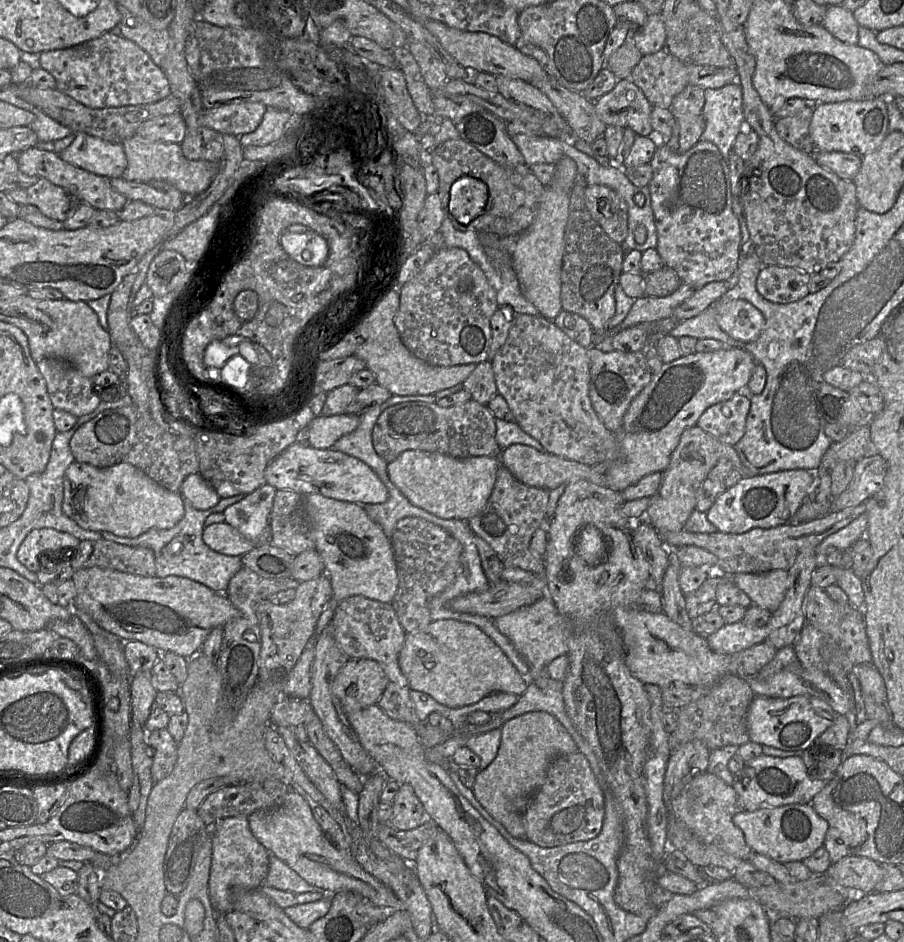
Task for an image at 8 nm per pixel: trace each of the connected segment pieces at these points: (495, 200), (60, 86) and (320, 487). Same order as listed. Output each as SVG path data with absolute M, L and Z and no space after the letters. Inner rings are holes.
M462 138L447 140L439 144L434 151L432 163L438 171L438 194L442 207L456 229L461 231L475 230L477 232L490 231L500 237L505 237L520 234L533 222L545 186L528 165L502 166ZM462 176L479 179L489 186L489 198L485 213L468 225L460 223L448 211L451 187Z
M108 31L73 47L44 51L40 66L56 80L56 89L96 109L150 104L171 94L163 69L133 41Z
M298 440L265 469L266 483L277 490L292 490L301 495L320 494L356 504L379 504L388 500L389 493L378 475L356 457L333 449L316 449Z

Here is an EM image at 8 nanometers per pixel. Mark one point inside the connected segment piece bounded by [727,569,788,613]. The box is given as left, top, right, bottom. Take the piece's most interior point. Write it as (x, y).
(767, 590)

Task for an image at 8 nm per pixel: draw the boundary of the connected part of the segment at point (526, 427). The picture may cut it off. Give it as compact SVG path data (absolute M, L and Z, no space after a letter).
M516 314L506 341L491 360L498 390L523 431L535 438L546 452L594 466L617 456L615 434L609 431L595 412L590 397L590 359L588 348L568 337L553 320L543 316Z

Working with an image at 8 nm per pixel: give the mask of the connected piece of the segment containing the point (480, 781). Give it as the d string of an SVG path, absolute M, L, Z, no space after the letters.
M531 711L507 720L500 727L501 741L493 761L485 768L479 769L473 794L481 806L501 823L504 828L517 839L525 839L524 811L532 796L543 784L551 761L560 755L578 752L578 746L563 724L553 715L544 711Z

